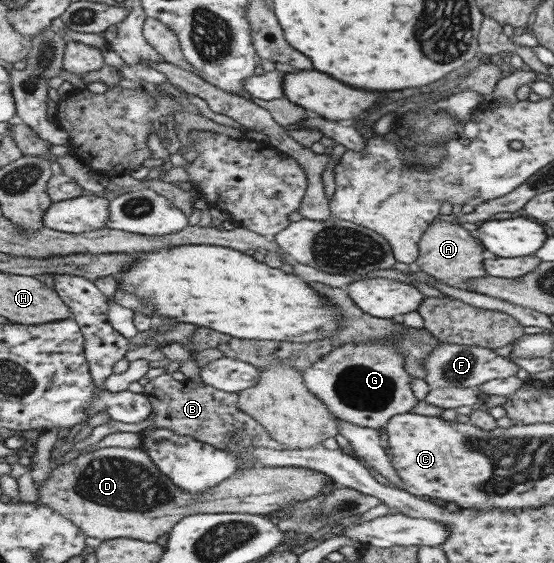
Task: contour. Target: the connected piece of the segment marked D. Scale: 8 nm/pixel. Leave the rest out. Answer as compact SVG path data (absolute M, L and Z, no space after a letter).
M104 447L54 466L38 490L38 503L76 523L87 537L101 541L117 537L157 541L189 515L236 512L274 517L293 501L311 500L327 485L337 487L330 475L315 469L256 466L249 471L237 470L231 478L208 491L189 493L177 487L141 447Z

